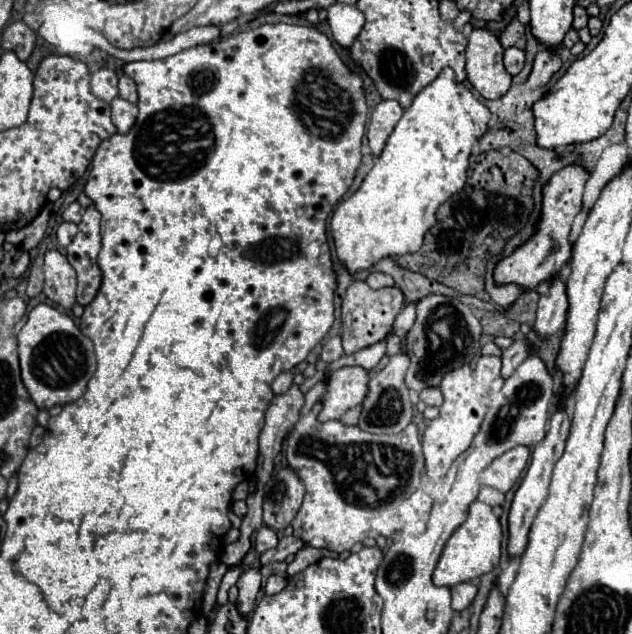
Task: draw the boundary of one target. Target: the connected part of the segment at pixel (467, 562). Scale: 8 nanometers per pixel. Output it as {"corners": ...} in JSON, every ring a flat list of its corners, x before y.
{"corners":[[474,501,468,509,468,519,446,541,444,551,438,559,438,565,432,573,432,581,436,585,452,587,492,571,500,561,500,543,502,543,502,527,498,517,492,513,492,507,480,501]]}

